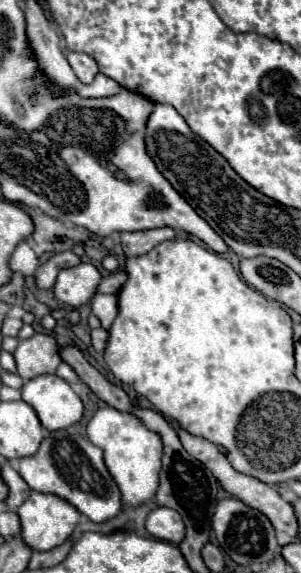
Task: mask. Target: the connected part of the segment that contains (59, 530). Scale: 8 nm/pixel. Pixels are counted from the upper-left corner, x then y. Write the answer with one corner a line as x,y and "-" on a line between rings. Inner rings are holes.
30,492
28,500
18,508
18,516
22,522
22,538
24,542
34,548
34,550
52,550
56,546
60,546
74,530
74,526
78,524
80,512
66,502
64,498
56,496
56,494
44,494
44,492

